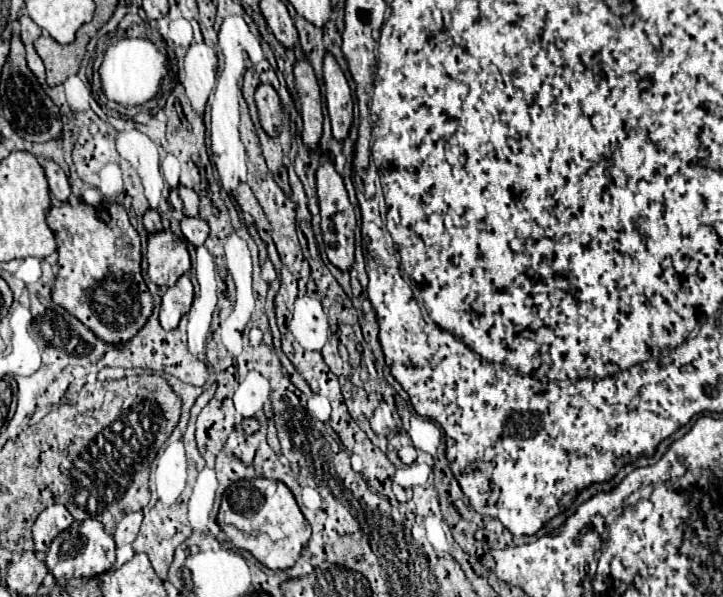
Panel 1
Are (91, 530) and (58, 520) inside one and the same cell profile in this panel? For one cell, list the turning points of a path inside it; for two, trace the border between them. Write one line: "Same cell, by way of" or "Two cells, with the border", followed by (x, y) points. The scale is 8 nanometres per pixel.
Two cells, with the border (46, 553), (53, 539), (59, 533), (65, 531), (65, 529), (72, 527), (74, 522)

